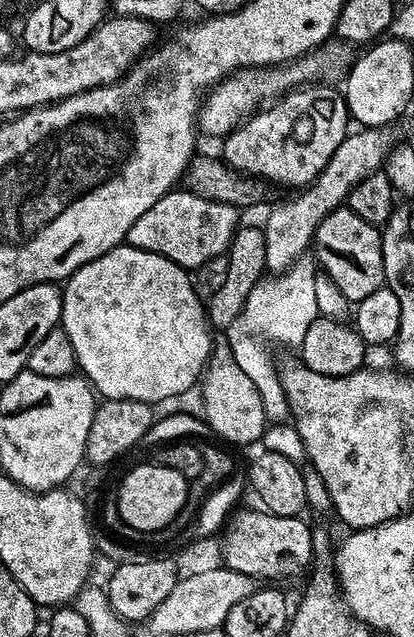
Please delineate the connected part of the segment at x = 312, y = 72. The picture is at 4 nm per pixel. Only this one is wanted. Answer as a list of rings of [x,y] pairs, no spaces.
[[[329,42],[315,48],[313,52],[307,52],[304,56],[290,61],[288,64],[278,64],[270,68],[241,68],[232,73],[226,80],[221,80],[215,88],[207,93],[206,99],[203,101],[198,117],[198,128],[201,133],[204,132],[208,136],[217,136],[223,138],[229,132],[233,132],[236,127],[244,123],[253,112],[257,111],[261,106],[267,105],[269,102],[275,101],[286,92],[293,91],[301,86],[319,84],[321,82],[332,82],[336,75],[343,73],[350,64],[349,45],[343,42]]]

